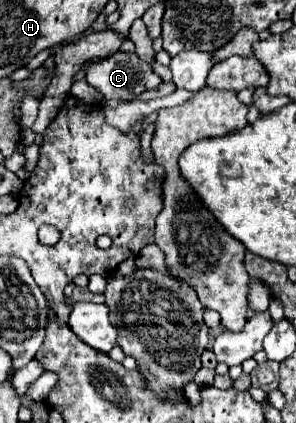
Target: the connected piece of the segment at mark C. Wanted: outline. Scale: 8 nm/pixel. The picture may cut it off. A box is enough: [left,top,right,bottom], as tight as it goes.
[85,52,161,100]

